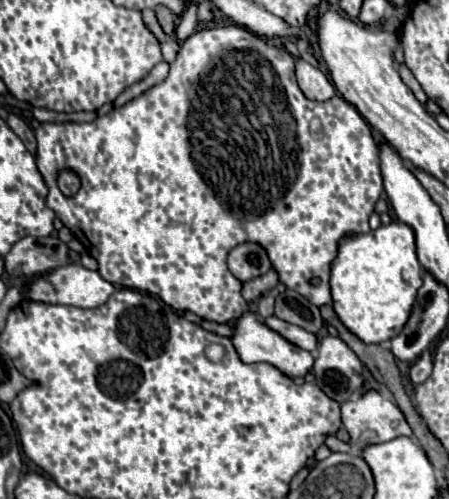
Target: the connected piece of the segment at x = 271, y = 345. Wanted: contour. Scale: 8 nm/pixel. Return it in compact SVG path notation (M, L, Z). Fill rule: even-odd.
M246 311L238 321L236 321L236 327L234 327L234 337L232 337L232 343L240 355L240 359L244 363L270 363L274 367L278 367L284 375L288 377L304 377L308 371L312 371L312 365L314 365L314 357L310 355L310 351L304 351L292 343L288 343L284 337L280 337L278 333L274 333L272 329L268 329L264 323L260 323L254 313Z

